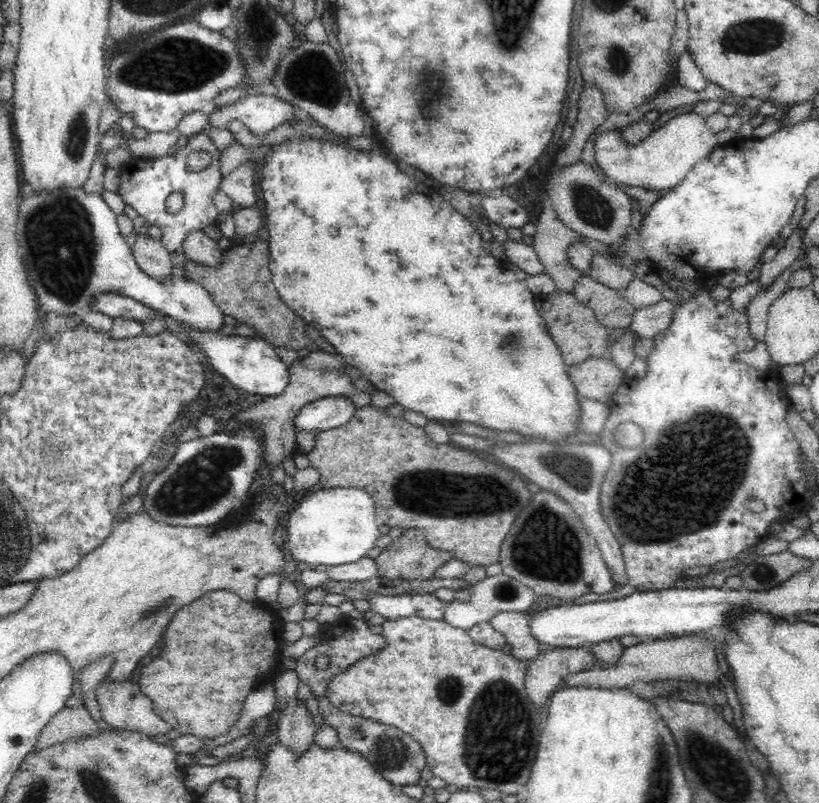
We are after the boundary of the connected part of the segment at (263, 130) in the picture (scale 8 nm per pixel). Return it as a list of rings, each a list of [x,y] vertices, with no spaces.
[[[249,94],[233,104],[208,109],[206,126],[202,132],[209,133],[215,128],[224,129],[229,122],[238,121],[246,125],[252,135],[262,139],[292,122],[292,116],[296,118],[294,112],[299,113],[294,106],[282,102],[274,95]]]

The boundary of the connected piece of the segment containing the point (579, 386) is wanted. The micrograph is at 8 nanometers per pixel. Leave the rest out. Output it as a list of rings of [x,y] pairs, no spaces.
[[[607,355],[570,366],[565,372],[576,389],[578,400],[590,399],[606,404],[627,379]]]

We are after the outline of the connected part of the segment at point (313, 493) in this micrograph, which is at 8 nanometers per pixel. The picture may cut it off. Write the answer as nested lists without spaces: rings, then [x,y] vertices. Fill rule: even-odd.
[[[324,488],[324,490],[308,490],[302,496],[304,500],[298,508],[289,512],[288,530],[286,530],[285,547],[290,550],[296,562],[306,563],[312,567],[327,569],[333,566],[345,565],[360,560],[371,548],[376,547],[380,522],[377,520],[375,502],[365,491],[355,488]]]

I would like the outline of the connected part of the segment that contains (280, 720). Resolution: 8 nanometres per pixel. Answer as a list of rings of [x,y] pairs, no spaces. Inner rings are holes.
[[[295,699],[276,716],[276,735],[282,746],[292,751],[296,757],[301,757],[314,744],[316,725],[304,703]]]

